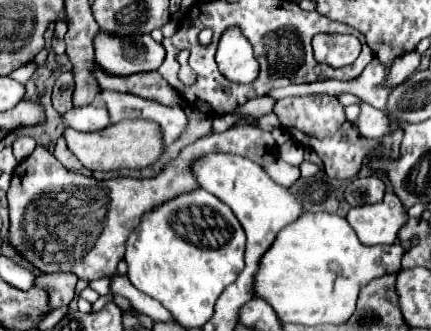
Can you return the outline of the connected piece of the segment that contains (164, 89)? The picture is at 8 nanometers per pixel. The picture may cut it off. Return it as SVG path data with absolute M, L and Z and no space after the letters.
M95 66L91 74L103 90L129 92L147 100L157 100L159 104L165 106L183 106L179 92L173 86L169 86L159 72L141 72L133 76L109 76L103 72L101 66Z

